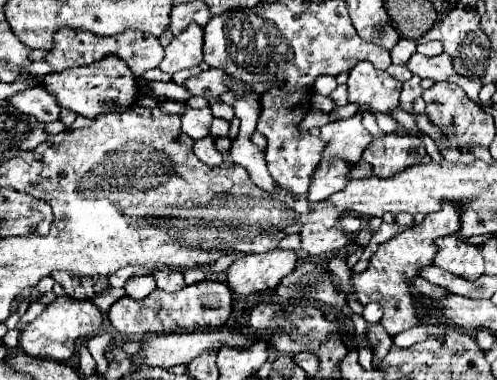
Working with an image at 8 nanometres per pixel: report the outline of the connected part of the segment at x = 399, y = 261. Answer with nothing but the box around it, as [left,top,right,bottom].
[351,203,459,337]

